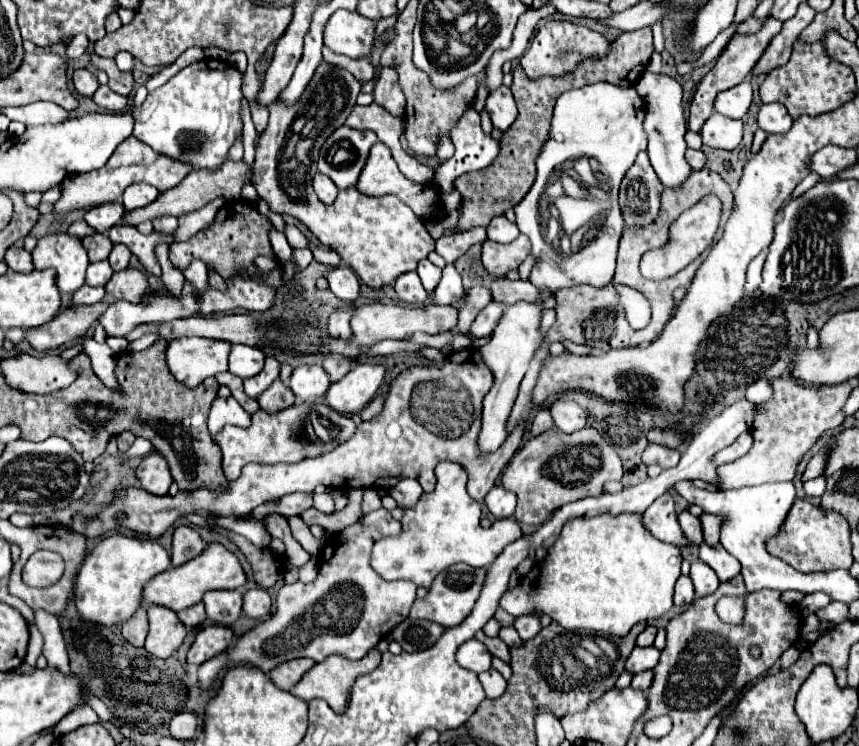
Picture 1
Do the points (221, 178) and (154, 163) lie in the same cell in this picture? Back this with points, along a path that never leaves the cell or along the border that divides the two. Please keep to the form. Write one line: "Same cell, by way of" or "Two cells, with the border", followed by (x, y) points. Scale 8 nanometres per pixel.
Two cells, with the border (159, 193), (165, 193), (168, 189), (179, 185), (184, 180), (184, 177), (191, 173), (193, 169)

